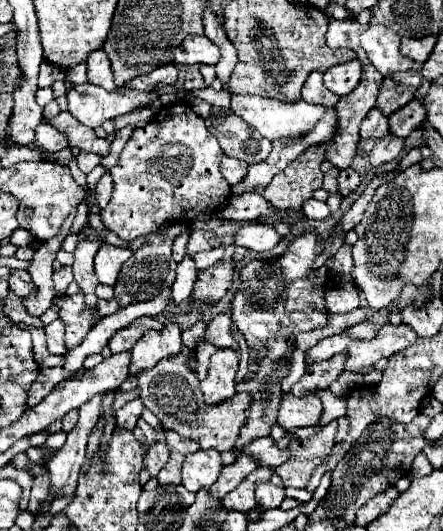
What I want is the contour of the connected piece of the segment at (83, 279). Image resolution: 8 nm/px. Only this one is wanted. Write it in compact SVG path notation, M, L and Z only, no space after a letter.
M83 230L79 232L79 244L73 252L73 274L75 274L75 282L81 286L81 292L87 296L89 306L95 306L97 296L95 296L95 286L97 276L93 270L93 258L97 254L97 250L103 246L103 242L97 240L85 240L83 238Z

